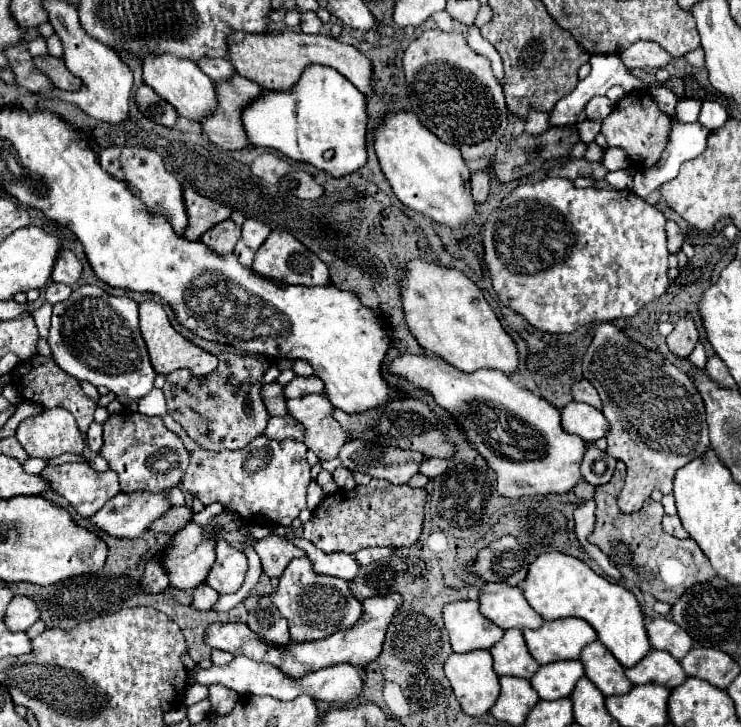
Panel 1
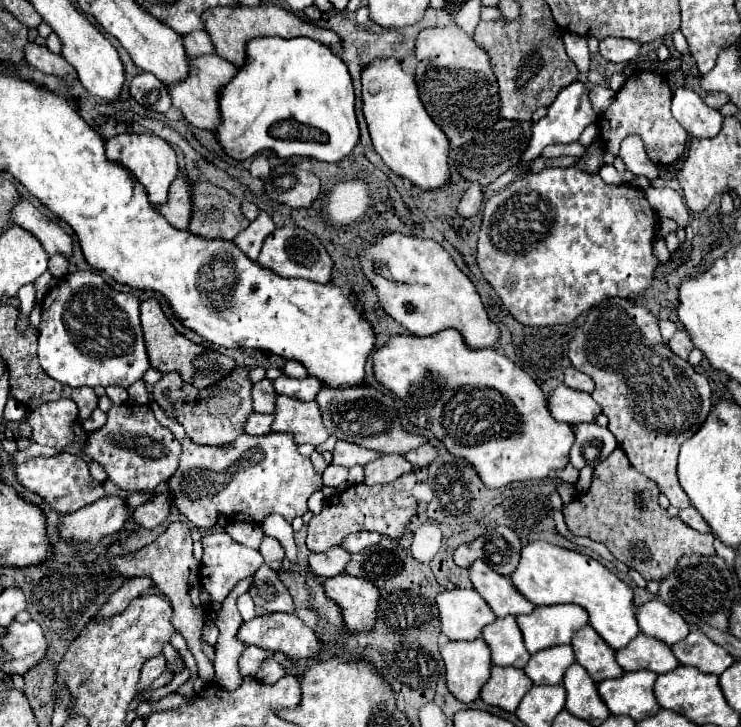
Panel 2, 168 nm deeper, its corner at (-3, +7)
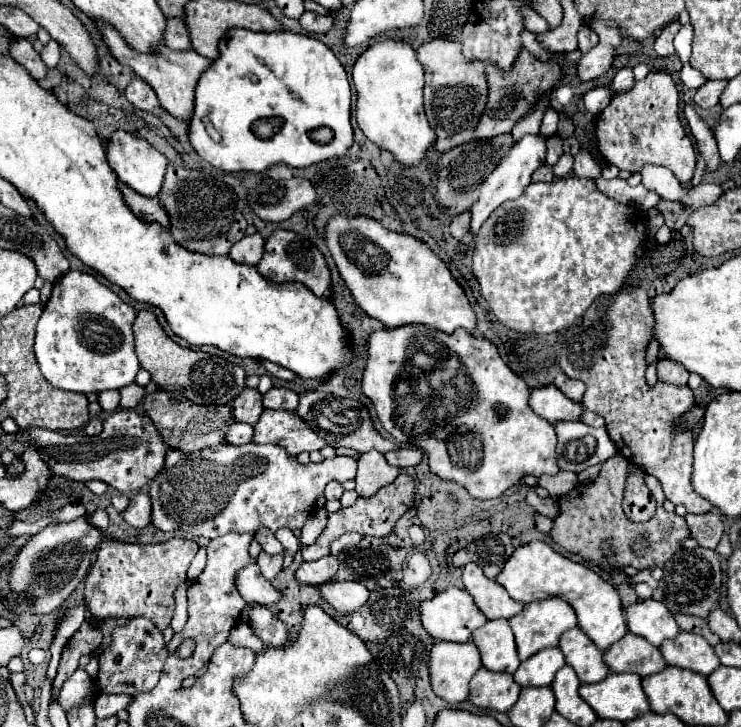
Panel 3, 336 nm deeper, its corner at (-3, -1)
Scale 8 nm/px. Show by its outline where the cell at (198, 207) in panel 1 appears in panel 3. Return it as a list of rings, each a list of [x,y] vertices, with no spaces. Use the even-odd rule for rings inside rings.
[[[120,183],[120,189],[122,189],[122,195],[124,195],[128,207],[134,211],[136,217],[140,217],[140,219],[144,219],[144,221],[156,221],[156,223],[160,223],[162,227],[170,229],[170,217],[168,217],[166,209],[160,205],[158,197],[154,197],[154,199],[140,197],[138,193],[132,193],[132,191],[128,189],[128,185],[124,185],[124,183]]]

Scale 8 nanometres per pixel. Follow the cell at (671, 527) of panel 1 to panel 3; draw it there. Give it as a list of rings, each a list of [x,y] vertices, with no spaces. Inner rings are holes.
[[[714,511],[700,513],[700,515],[686,515],[686,523],[690,529],[692,539],[696,539],[702,547],[714,549],[724,533],[724,521]]]

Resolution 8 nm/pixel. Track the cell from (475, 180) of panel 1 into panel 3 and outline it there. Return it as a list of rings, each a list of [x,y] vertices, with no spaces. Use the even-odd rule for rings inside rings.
[[[470,211],[456,215],[456,217],[452,219],[452,223],[450,223],[450,233],[452,233],[452,237],[456,237],[456,239],[462,239],[462,237],[468,233],[468,229],[470,229]]]

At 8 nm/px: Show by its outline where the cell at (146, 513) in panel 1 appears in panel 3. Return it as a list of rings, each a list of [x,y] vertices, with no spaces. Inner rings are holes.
[[[78,517],[70,523],[54,523],[34,535],[18,553],[12,567],[10,585],[14,593],[32,593],[36,613],[50,613],[56,609],[86,577],[90,567],[90,553],[104,539],[102,531],[88,523],[88,517]]]

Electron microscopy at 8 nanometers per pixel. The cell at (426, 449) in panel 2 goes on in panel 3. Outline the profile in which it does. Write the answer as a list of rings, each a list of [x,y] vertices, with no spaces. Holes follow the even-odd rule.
[[[400,447],[392,453],[386,453],[384,455],[386,461],[390,465],[396,465],[400,469],[408,469],[408,467],[418,467],[422,463],[422,451],[418,449],[412,449],[412,447]]]

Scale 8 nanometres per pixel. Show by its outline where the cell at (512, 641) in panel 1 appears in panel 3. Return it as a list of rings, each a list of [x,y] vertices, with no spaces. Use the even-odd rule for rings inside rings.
[[[506,619],[488,621],[480,629],[476,629],[476,633],[472,633],[472,639],[480,649],[482,665],[486,669],[516,673],[520,665],[520,657],[514,645],[510,623]]]

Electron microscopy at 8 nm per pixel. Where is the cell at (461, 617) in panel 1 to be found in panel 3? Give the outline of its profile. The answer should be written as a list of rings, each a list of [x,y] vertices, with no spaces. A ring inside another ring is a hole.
[[[450,587],[434,595],[434,599],[420,605],[420,617],[424,629],[434,637],[434,641],[472,641],[472,631],[482,627],[488,619],[476,605],[472,597],[458,587]]]

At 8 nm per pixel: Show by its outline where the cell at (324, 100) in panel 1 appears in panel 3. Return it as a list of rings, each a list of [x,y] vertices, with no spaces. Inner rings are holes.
[[[234,29],[230,33],[226,33],[228,37],[220,43],[220,57],[216,59],[216,63],[210,65],[210,69],[200,77],[200,83],[196,85],[196,107],[194,107],[194,115],[190,125],[190,141],[192,147],[196,149],[196,153],[206,159],[210,165],[228,171],[228,173],[260,173],[266,171],[274,165],[286,163],[290,167],[310,167],[314,163],[320,161],[328,161],[334,157],[344,157],[352,145],[352,125],[350,125],[350,103],[352,103],[352,91],[350,91],[350,83],[348,83],[348,75],[342,67],[342,63],[334,57],[334,53],[318,39],[306,37],[306,35],[298,35],[298,33],[290,33],[290,31],[282,31],[282,33],[254,33],[248,29]]]

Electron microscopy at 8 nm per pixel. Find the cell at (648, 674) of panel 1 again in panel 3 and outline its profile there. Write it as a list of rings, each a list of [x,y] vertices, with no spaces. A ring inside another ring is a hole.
[[[626,633],[612,649],[604,651],[604,659],[612,673],[636,673],[640,677],[656,675],[668,667],[660,649],[634,633]]]

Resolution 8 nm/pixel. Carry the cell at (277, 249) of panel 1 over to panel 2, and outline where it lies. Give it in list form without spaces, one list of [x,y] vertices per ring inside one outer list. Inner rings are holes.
[[[302,227],[274,229],[264,241],[264,247],[258,255],[258,263],[280,277],[302,277],[316,283],[328,283],[332,277],[332,265],[334,265],[330,253],[324,249],[320,239]]]

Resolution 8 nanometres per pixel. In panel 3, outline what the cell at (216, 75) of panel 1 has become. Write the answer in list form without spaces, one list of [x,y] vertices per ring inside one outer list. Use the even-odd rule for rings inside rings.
[[[168,19],[168,29],[166,29],[166,45],[172,51],[188,51],[192,49],[190,33],[184,21],[172,21]]]

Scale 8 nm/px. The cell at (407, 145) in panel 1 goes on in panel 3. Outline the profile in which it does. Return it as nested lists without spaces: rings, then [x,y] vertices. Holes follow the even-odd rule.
[[[380,41],[356,59],[352,83],[358,91],[356,121],[362,133],[380,149],[390,151],[400,165],[412,167],[422,163],[428,149],[436,143],[436,133],[424,115],[424,69],[416,59],[416,51],[404,41]]]

